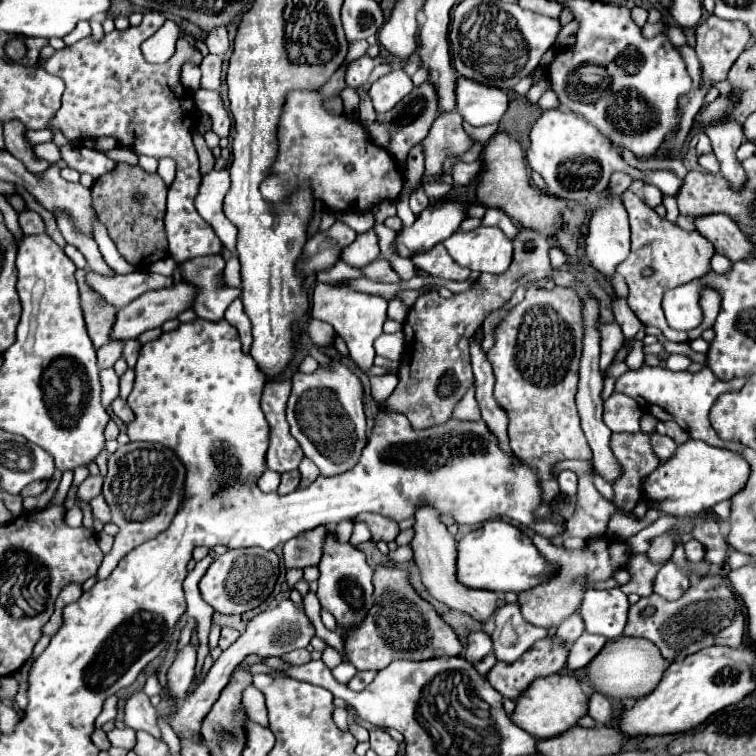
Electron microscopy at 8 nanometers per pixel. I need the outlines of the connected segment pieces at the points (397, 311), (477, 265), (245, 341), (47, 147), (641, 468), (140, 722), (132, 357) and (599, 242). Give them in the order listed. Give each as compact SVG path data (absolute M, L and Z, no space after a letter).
M392 299L388 302L387 317L399 323L404 323L407 317L409 308L397 299Z
M479 226L471 232L455 232L443 246L459 266L475 272L503 274L513 260L513 244L499 228Z
M237 298L237 300L227 308L225 320L231 322L231 324L237 328L237 332L239 332L239 336L241 336L243 352L249 354L249 352L251 352L251 342L253 342L253 338L251 338L251 322L249 322L245 310L243 310L241 298Z
M53 142L37 144L37 146L33 147L33 151L39 156L39 158L43 158L49 163L56 163L61 160L60 149L53 144Z
M611 434L611 452L621 466L621 476L613 482L613 504L617 510L631 512L641 500L641 480L659 464L651 448L651 436L637 434Z
M135 692L125 702L125 726L133 730L145 730L159 738L157 728L157 716L155 708L149 702L149 696L145 692Z
M127 340L125 342L125 348L123 348L123 358L127 362L129 368L135 368L135 362L137 362L137 354L139 354L139 340Z
M601 196L599 208L589 222L589 234L585 238L585 252L587 252L587 258L589 258L591 266L599 274L603 274L607 280L613 278L617 266L621 262L625 262L625 258L629 256L629 220L627 220L625 208L621 206L619 196L615 196L615 198Z

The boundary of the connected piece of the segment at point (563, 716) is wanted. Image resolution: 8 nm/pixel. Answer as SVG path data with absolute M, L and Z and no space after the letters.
M555 674L547 678L537 678L523 694L519 694L519 698L515 700L515 710L513 714L509 714L509 718L531 736L543 740L563 734L565 730L575 726L575 722L583 714L587 714L585 706L587 706L587 694L583 694L579 680L573 676Z

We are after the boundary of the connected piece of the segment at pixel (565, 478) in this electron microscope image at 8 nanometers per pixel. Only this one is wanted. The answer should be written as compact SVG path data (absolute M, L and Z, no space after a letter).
M563 470L559 474L559 488L565 496L575 496L577 494L577 474L571 470Z

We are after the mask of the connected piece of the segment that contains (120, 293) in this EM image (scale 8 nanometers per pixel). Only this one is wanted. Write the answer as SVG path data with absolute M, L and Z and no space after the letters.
M87 272L87 280L93 290L103 294L103 298L107 298L117 308L127 306L131 300L135 300L147 290L171 286L171 278L153 272L133 272L125 276L117 274L113 278L101 278L99 274Z

